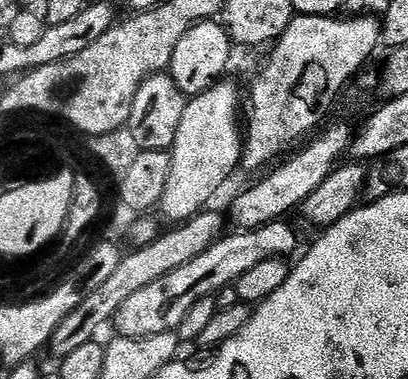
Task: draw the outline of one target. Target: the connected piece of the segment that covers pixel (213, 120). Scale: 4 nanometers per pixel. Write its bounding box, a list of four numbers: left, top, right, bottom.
[160,82,243,222]

